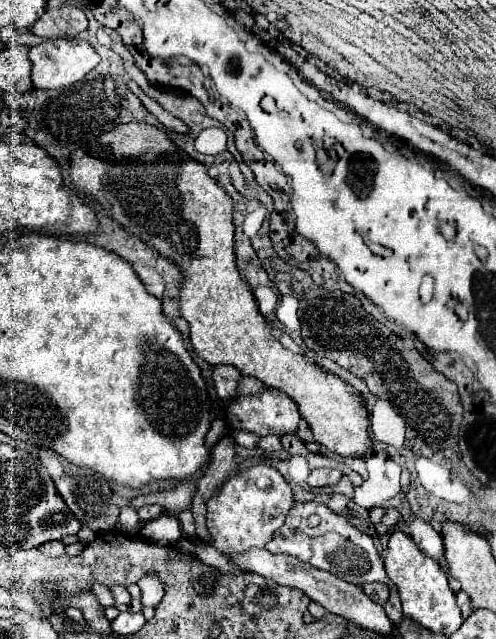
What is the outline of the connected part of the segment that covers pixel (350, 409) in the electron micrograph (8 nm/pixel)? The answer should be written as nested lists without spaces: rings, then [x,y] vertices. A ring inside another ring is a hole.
[[[130,122],[100,134],[96,144],[74,150],[70,178],[76,192],[98,198],[116,222],[180,266],[186,276],[178,300],[180,312],[190,324],[190,340],[202,360],[212,366],[230,364],[244,376],[254,376],[268,388],[288,394],[298,404],[316,442],[330,452],[342,456],[372,452],[362,396],[336,374],[286,350],[270,336],[250,286],[236,270],[232,198],[208,176],[204,164],[196,160],[192,164],[192,158],[164,130],[146,122]]]

